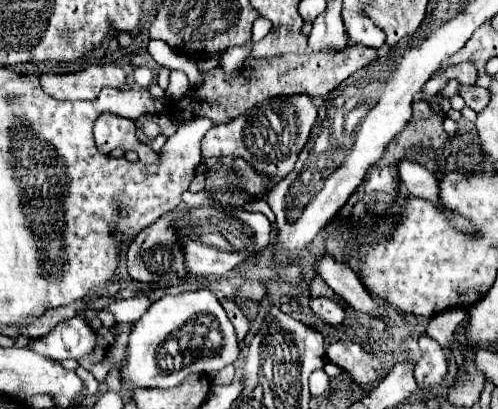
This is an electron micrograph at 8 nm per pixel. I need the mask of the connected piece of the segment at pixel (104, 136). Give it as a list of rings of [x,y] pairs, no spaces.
[[[102,113],[94,123],[94,137],[96,145],[102,153],[110,153],[112,149],[134,149],[142,163],[156,163],[158,155],[144,143],[136,139],[134,133],[134,121],[114,115],[114,113]]]

